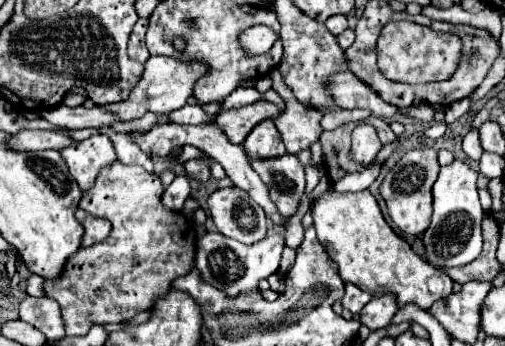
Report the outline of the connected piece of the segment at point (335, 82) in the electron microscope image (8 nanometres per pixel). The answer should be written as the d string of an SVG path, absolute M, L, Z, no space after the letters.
M338 73L330 79L330 95L334 97L334 103L342 109L368 109L376 117L394 117L396 105L390 105L384 101L368 83L358 79L354 73Z

